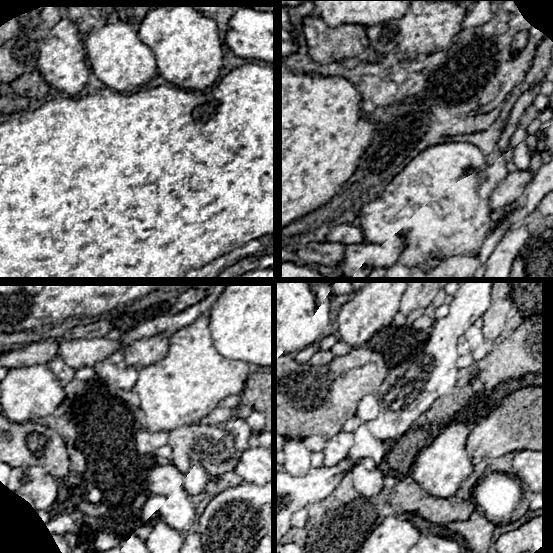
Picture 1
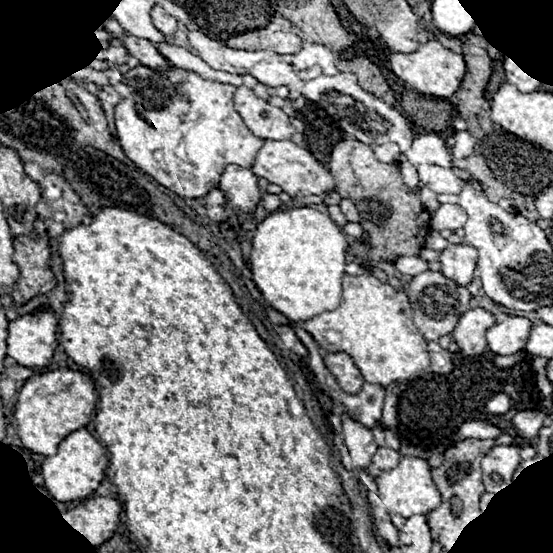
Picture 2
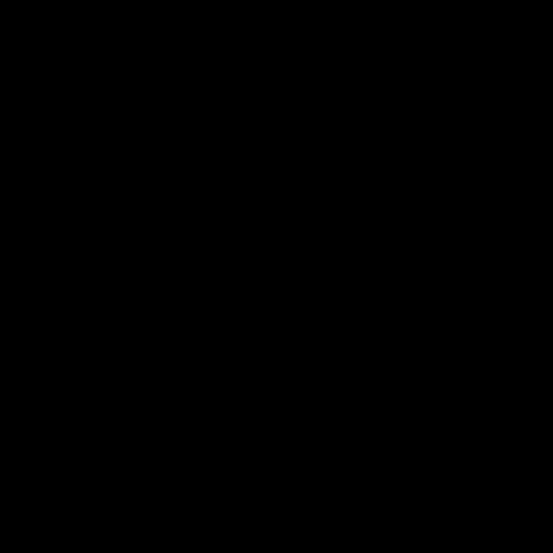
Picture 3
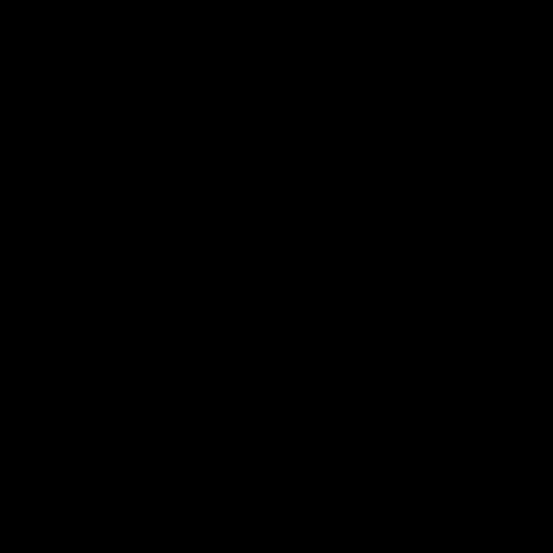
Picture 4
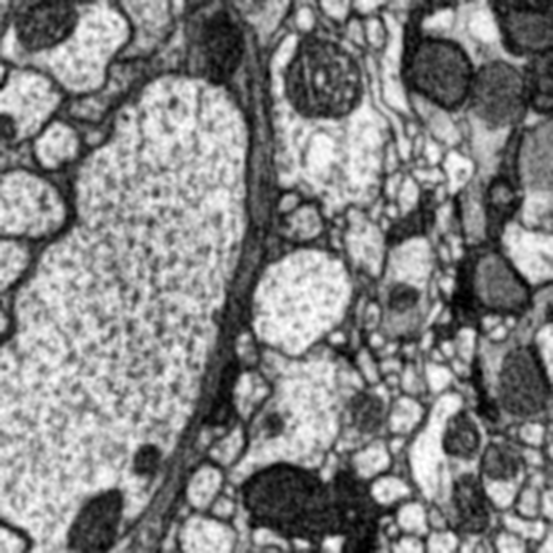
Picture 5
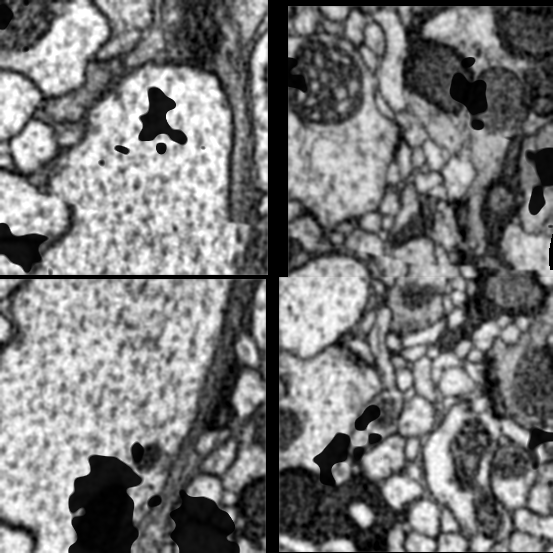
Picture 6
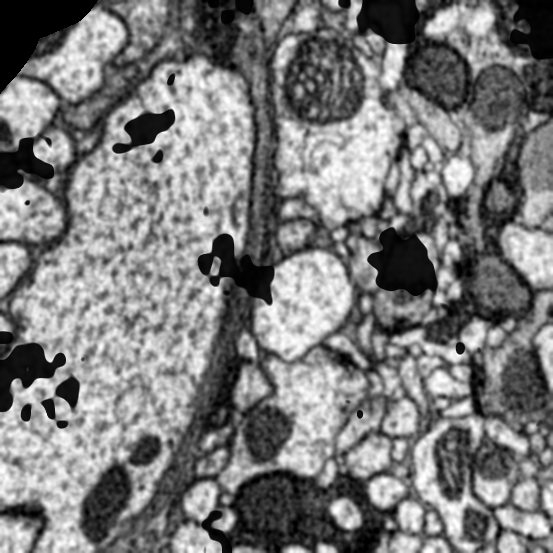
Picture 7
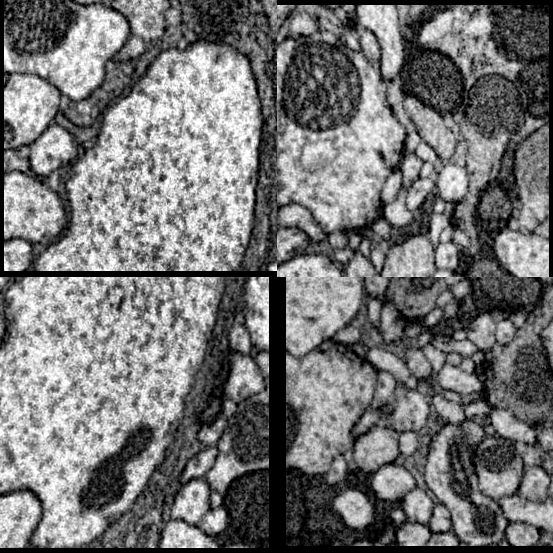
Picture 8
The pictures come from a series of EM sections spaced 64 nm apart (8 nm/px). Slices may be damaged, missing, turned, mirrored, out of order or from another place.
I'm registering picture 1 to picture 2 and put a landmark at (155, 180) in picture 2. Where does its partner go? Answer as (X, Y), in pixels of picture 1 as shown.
(398, 174)

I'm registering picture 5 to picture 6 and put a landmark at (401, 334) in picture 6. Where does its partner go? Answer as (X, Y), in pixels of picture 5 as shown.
(387, 334)

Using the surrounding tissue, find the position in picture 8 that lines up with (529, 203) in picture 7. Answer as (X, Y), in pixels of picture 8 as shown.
(524, 208)

